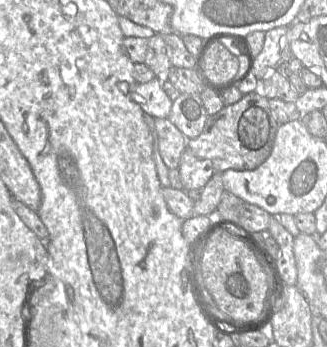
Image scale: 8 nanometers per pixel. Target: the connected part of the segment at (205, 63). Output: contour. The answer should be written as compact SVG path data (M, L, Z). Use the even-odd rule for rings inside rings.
M206 41L197 69L207 84L225 86L237 73L238 59L222 42Z

